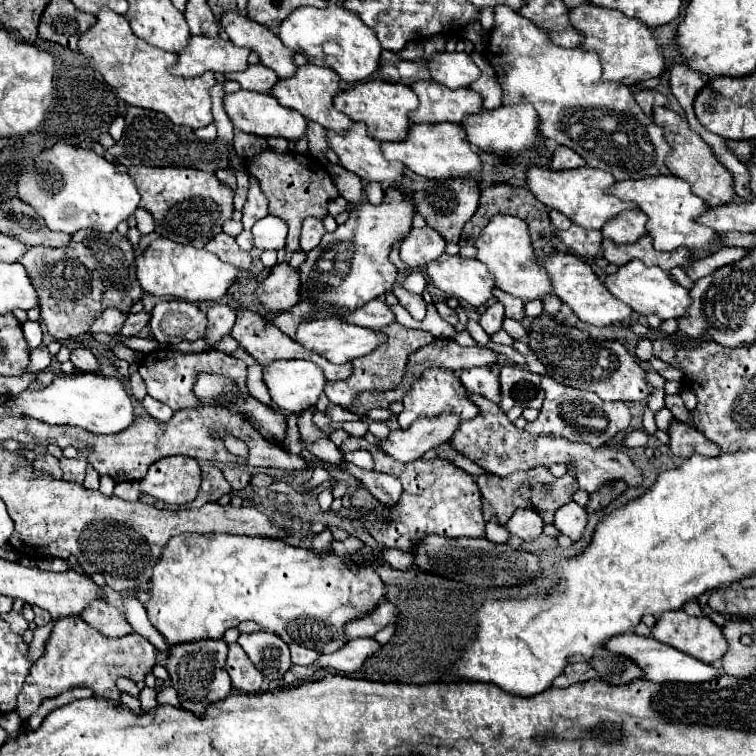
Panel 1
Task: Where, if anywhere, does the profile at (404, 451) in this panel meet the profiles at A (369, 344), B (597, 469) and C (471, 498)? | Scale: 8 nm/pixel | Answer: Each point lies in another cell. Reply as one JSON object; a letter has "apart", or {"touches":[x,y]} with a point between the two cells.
{"A":"apart","B":{"touches":[456,431]},"C":{"touches":[394,457]}}

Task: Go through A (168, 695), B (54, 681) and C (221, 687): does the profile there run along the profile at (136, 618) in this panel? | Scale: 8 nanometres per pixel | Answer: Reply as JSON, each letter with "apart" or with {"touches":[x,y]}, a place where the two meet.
{"A":"apart","B":{"touches":[146,639]},"C":{"touches":[167,654]}}

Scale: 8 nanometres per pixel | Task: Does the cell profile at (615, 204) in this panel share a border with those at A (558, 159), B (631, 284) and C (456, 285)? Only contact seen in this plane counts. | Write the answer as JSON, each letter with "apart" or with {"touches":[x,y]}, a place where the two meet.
{"A":{"touches":[566,168]},"B":"apart","C":"apart"}

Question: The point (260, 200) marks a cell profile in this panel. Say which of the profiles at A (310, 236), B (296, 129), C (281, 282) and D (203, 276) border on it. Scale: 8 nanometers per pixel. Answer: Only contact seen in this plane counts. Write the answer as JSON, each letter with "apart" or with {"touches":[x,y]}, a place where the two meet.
{"A":"apart","B":"apart","C":"apart","D":"apart"}

